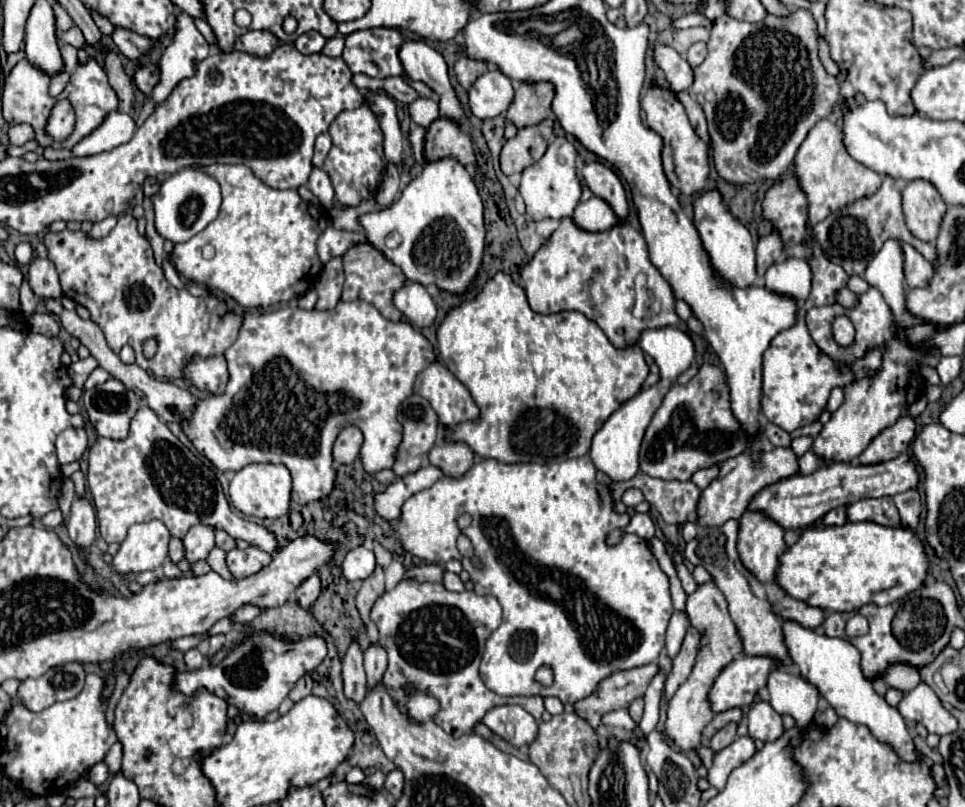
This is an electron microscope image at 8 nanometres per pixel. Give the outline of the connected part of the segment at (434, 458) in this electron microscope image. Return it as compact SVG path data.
M443 440L431 448L429 462L447 476L461 476L473 464L473 450L465 442Z

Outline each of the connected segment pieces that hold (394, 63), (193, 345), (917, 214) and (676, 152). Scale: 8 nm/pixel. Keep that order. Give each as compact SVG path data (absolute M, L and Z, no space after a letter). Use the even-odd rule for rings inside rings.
M369 28L353 32L345 38L343 60L353 74L367 74L371 78L403 76L399 62L399 46L405 38L395 28Z
M121 214L117 226L109 232L105 238L91 238L83 230L63 230L63 232L47 232L41 240L47 248L49 260L57 266L61 290L63 296L71 298L73 302L85 306L91 312L91 320L103 330L107 344L115 354L129 344L135 350L137 364L143 370L151 370L157 378L183 378L185 368L193 362L195 356L199 358L211 358L221 356L237 338L239 326L243 324L243 316L235 310L231 310L223 300L209 296L191 296L187 290L177 290L171 286L163 274L163 270L157 266L153 258L151 244L145 236L139 236L137 232L137 220L131 214ZM155 336L159 340L159 352L153 360L145 360L143 356L143 340Z
M915 180L903 190L903 214L907 228L919 240L933 242L947 206L931 182Z
M653 84L651 88L645 90L645 94L641 99L641 105L646 113L645 123L649 128L655 130L662 138L669 140L671 148L673 148L673 158L675 158L675 176L677 176L677 186L670 185L674 188L679 188L683 194L687 196L693 196L693 194L699 194L703 188L705 188L705 182L709 178L709 156L707 156L707 146L697 138L695 130L691 128L689 124L689 118L687 118L687 112L683 110L683 104L677 100L677 96L673 94L673 90L669 88L661 88Z

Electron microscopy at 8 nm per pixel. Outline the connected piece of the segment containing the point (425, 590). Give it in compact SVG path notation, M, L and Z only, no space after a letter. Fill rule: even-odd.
M405 578L401 580L393 590L381 594L377 602L371 608L371 620L379 628L379 644L387 650L389 654L389 666L383 676L385 686L391 690L391 696L403 704L405 702L405 692L403 684L413 682L419 690L425 690L439 698L441 710L435 716L435 722L451 736L463 736L473 730L477 722L485 716L485 712L493 706L499 704L519 704L523 706L537 722L541 720L543 714L543 698L541 696L515 696L515 698L503 698L487 686L483 686L483 680L479 678L479 662L483 658L485 642L491 636L491 630L497 630L501 622L501 606L497 598L493 596L477 596L475 592L449 592L445 590L443 584L435 582L419 582L415 578Z

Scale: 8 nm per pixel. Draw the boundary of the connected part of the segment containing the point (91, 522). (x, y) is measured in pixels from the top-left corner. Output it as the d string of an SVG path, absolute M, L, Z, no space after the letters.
M75 498L73 508L71 508L71 516L67 522L67 530L71 540L79 546L79 548L89 548L95 542L95 534L97 534L97 522L95 522L95 512L93 506L87 502L87 498Z

